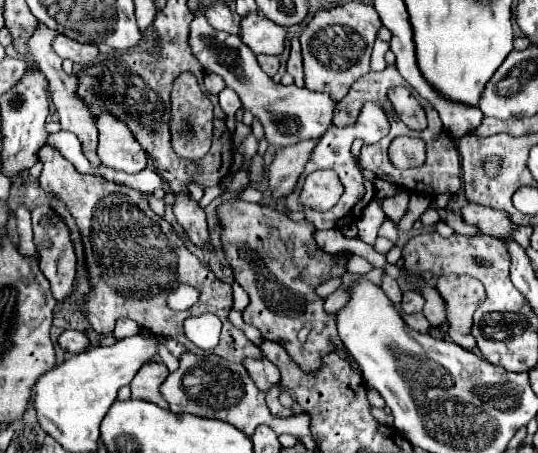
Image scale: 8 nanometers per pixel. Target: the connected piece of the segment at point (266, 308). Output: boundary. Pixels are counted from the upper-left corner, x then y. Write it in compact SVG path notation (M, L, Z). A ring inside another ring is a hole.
M230 200L220 204L218 216L222 222L222 242L226 258L234 270L236 282L248 292L250 304L244 308L242 316L246 324L256 326L264 338L274 340L282 344L288 352L288 356L306 372L314 374L322 366L322 358L330 354L332 350L340 348L346 352L338 330L336 330L336 314L324 312L324 300L316 294L316 286L324 284L330 278L340 278L346 272L346 264L352 256L352 252L344 252L342 258L336 258L338 254L324 252L316 240L314 240L314 224L310 220L294 222L288 218L288 214L278 212L274 208L262 206L262 204L250 204L242 200Z

